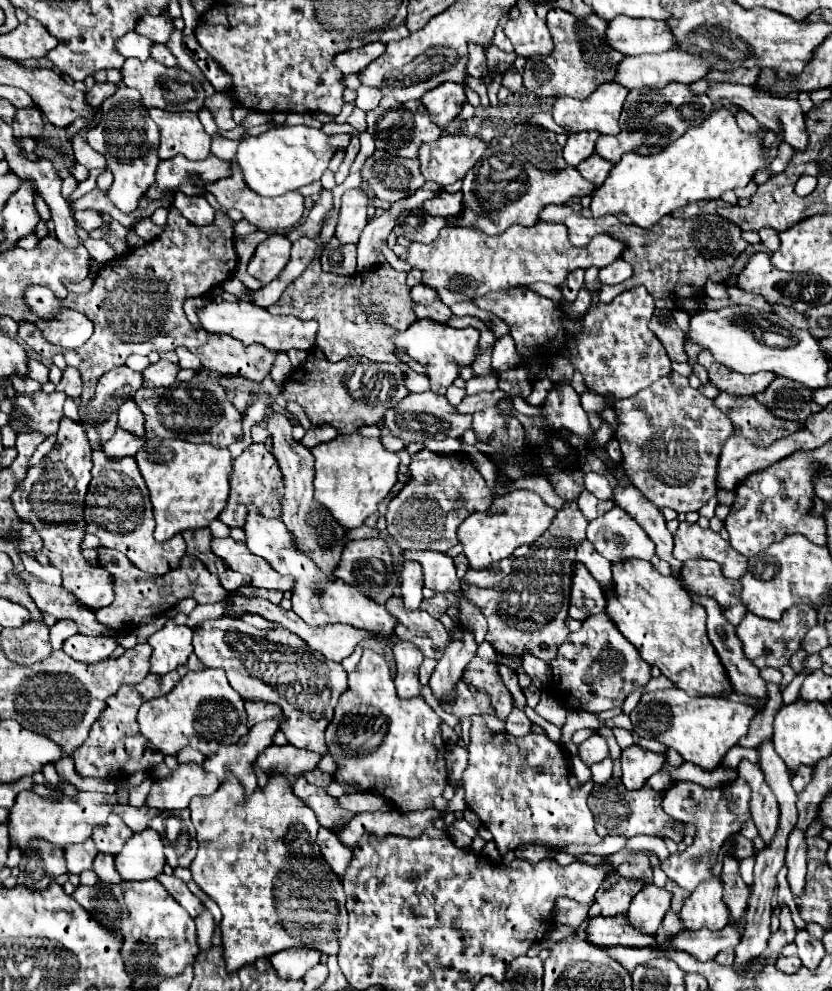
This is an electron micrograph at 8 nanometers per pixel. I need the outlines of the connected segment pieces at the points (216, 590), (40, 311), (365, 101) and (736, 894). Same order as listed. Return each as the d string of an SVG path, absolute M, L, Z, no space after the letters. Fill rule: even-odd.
M98 547L98 551L100 551L98 561L102 561L100 565L114 575L116 599L114 599L114 603L110 607L98 609L94 613L96 613L96 617L98 617L98 621L102 625L106 625L108 629L114 629L118 633L132 633L142 617L158 615L162 611L168 611L178 601L182 601L186 597L192 597L192 595L194 595L194 599L198 603L218 603L218 601L226 599L226 589L220 585L218 577L212 575L200 563L200 559L196 559L194 556L185 555L181 559L178 568L170 571L164 577L154 577L154 575L148 575L148 573L136 569L132 565L132 561L126 555L118 553L118 551L104 549L104 547Z
M32 285L24 291L24 301L28 309L42 319L52 319L52 299L58 299L48 287L42 285Z
M364 85L358 87L358 99L356 99L356 103L364 105L364 111L376 109L380 99L382 99L380 89L376 89L376 87L364 87Z
M734 857L724 859L722 867L722 883L724 883L724 903L730 909L730 919L734 923L740 923L740 919L746 913L750 887L742 881L738 873L738 861Z

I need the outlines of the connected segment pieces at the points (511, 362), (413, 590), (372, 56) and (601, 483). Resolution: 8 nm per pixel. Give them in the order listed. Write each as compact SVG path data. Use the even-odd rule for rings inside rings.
M504 335L502 339L498 339L494 343L494 353L492 353L492 369L496 373L502 373L502 371L510 371L512 367L520 367L524 359L520 359L518 351L516 351L516 345L514 345L514 339L510 335Z
M406 561L402 567L402 597L404 607L408 611L416 611L422 603L422 589L424 589L424 573L420 571L420 565L416 561Z
M376 41L376 43L368 43L364 47L358 47L358 49L348 49L340 55L334 57L334 63L336 67L348 75L348 73L360 73L364 71L364 67L368 67L368 63L376 61L380 55L384 55L386 51L386 45Z
M586 473L584 481L586 481L586 489L592 495L596 495L598 499L612 499L612 487L606 477L602 477L598 473Z

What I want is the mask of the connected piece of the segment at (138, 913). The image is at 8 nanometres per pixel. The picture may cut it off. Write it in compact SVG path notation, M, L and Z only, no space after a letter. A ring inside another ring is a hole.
M156 879L140 883L122 881L118 885L98 883L94 887L78 885L72 897L88 909L98 923L114 925L112 929L124 933L122 957L130 973L146 975L148 971L160 971L160 975L178 975L178 971L182 973L186 965L194 963L198 955L196 951L200 951L196 943L194 919L172 899L172 895L168 895L168 891L164 891Z

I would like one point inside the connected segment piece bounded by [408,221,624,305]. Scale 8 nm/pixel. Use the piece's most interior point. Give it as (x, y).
(461, 263)

